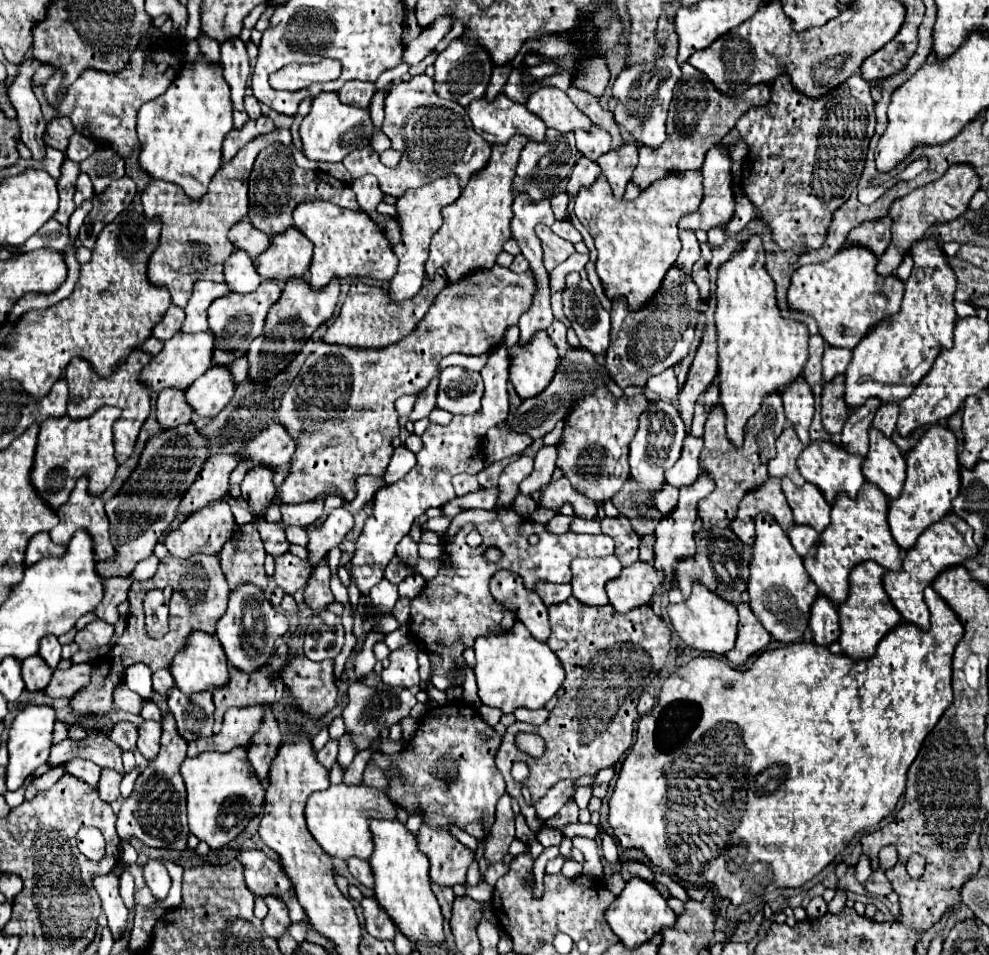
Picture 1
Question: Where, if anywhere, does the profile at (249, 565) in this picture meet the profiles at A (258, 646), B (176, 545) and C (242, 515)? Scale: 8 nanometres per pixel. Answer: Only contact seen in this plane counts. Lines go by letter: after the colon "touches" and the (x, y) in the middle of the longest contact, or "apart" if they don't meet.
A: touches (247, 582)
B: touches (228, 539)
C: touches (244, 524)

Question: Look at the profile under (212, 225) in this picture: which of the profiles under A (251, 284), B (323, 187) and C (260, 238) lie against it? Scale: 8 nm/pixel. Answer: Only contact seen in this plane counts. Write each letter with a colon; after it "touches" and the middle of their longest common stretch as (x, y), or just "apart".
A: touches (223, 264)
B: touches (247, 182)
C: touches (230, 229)

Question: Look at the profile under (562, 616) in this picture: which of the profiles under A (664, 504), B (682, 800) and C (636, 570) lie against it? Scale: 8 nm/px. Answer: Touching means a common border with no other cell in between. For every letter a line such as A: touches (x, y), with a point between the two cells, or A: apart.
A: apart
B: touches (634, 734)
C: touches (629, 610)

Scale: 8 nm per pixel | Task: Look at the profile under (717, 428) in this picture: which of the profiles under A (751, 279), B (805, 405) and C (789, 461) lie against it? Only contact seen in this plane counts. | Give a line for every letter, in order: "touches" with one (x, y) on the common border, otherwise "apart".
A: touches (746, 421)
B: touches (784, 408)
C: touches (775, 450)

